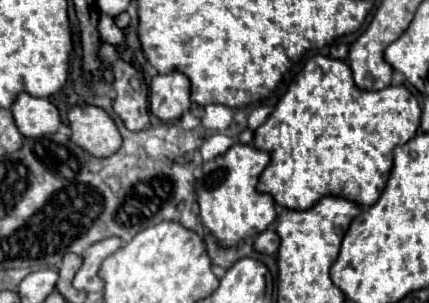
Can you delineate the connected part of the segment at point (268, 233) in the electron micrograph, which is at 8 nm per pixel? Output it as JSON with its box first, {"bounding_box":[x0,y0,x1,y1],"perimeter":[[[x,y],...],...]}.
{"bounding_box":[254,229,280,255],"perimeter":[[[266,229],[264,233],[260,233],[254,241],[254,249],[264,255],[274,255],[278,251],[278,245],[280,245],[280,239],[272,229]]]}

